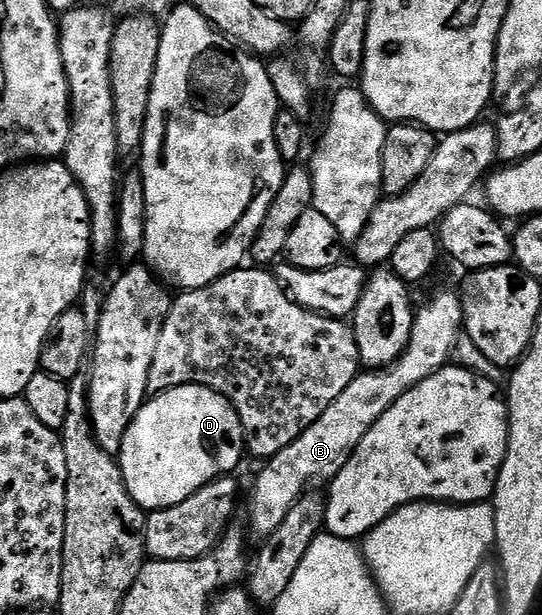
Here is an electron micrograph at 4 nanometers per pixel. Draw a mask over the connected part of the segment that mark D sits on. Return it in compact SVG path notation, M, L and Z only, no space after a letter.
M175 385L165 393L150 396L137 412L121 444L119 464L127 491L135 503L146 511L152 511L183 503L183 499L199 491L208 481L232 474L233 468L241 461L241 453L245 452L245 432L235 407L228 399L206 385Z

